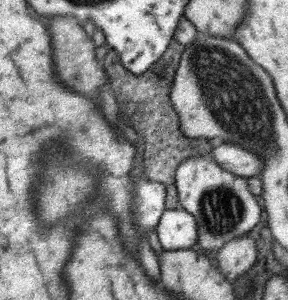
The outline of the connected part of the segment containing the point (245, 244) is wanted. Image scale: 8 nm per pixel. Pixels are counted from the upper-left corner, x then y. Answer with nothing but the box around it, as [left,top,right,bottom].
[215,233,257,282]

